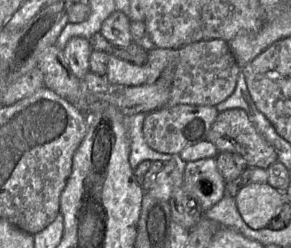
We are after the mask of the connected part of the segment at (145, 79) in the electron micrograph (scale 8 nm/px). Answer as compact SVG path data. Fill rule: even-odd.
M222 39L189 43L178 49L157 48L147 44L147 51L147 60L142 65L109 55L105 79L111 86L128 87L153 84L161 75L160 78L169 82L170 88L165 107L178 104L216 106L234 92L241 72L228 42Z

